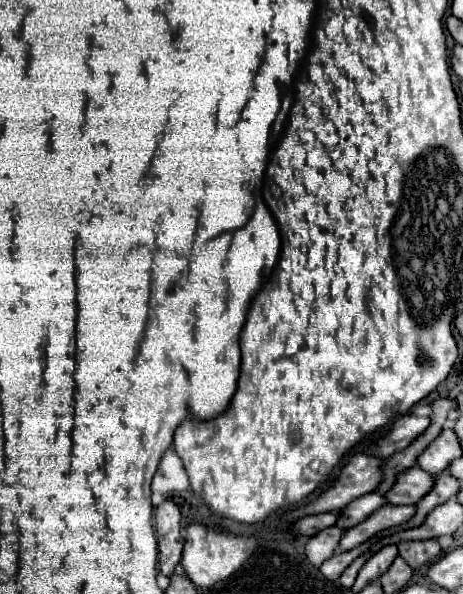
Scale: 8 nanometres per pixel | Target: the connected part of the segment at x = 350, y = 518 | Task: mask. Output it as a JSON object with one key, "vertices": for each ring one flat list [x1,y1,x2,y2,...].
{"vertices":[[376,492,364,494,364,496,352,500,352,502,340,512,336,526,346,526,346,528,356,526,356,524,362,522,366,516,370,516,370,512,378,510,378,508,384,506,384,504,386,504,384,496,380,496,380,494,376,494]]}

